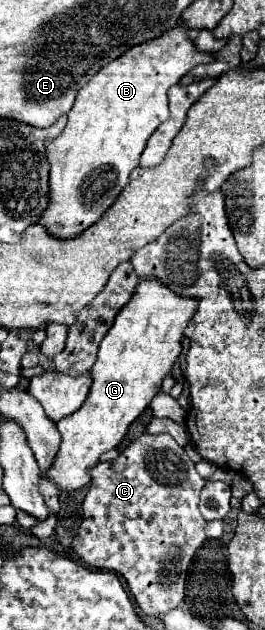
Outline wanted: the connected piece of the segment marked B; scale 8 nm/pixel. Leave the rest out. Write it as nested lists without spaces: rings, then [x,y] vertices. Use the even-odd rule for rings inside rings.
[[[180,25],[174,31],[168,31],[160,39],[152,39],[150,43],[142,43],[132,47],[112,63],[104,65],[90,83],[82,85],[76,95],[76,103],[68,113],[68,123],[62,133],[46,141],[46,157],[50,161],[50,197],[48,207],[38,219],[44,229],[56,239],[74,239],[82,235],[90,225],[94,225],[106,209],[116,201],[128,183],[130,171],[138,165],[140,155],[146,147],[148,137],[156,131],[156,127],[170,117],[166,91],[176,85],[192,67],[198,63],[210,63],[210,53],[200,53],[194,47],[194,41],[186,39],[186,27]]]

